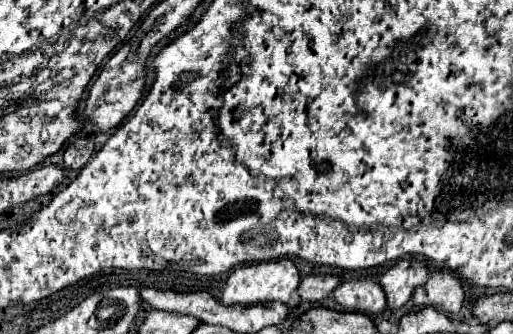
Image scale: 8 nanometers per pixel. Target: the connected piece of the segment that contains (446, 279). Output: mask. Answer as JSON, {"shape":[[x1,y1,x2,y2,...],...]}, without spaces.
{"shape":[[434,272,422,286,414,290,412,302,420,308,432,306,436,310,442,308,446,312,458,312,464,302,464,290,456,276,448,272]]}

